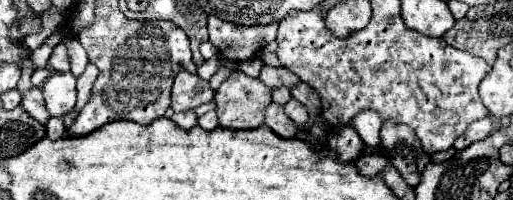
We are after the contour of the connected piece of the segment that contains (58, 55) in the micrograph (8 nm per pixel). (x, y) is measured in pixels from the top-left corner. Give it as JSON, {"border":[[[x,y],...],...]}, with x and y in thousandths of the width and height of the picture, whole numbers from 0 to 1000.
{"border":[[[115,210],[103,260],[99,260],[99,290],[92,310],[92,330],[107,360],[135,360],[135,280],[131,280],[131,240],[123,210]]]}

